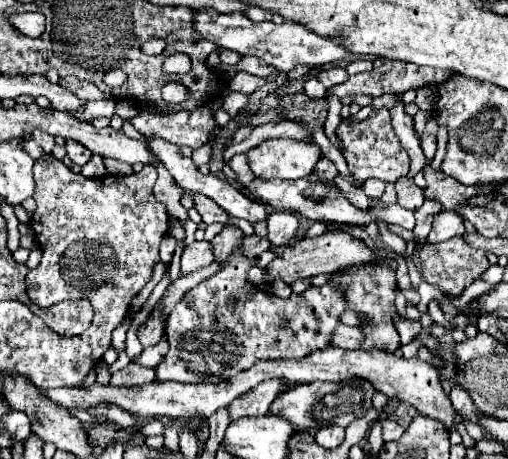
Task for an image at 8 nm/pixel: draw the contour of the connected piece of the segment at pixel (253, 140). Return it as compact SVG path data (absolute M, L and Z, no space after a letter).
M279 122L279 124L265 124L265 126L259 126L251 132L251 138L245 138L243 142L239 144L231 144L227 148L227 152L223 154L225 162L229 162L231 156L239 154L239 152L249 152L251 148L259 146L263 140L267 138L291 138L291 140L297 140L297 142L313 142L311 134L305 134L305 126L301 126L301 122Z

